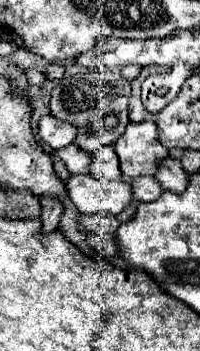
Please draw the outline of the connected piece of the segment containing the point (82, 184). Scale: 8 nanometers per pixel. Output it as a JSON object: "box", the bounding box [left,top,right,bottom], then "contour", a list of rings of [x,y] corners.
{"box":[66,173,132,215],"contour":[[[78,173],[70,175],[70,179],[66,181],[66,189],[80,213],[106,211],[118,215],[132,201],[130,183],[124,177],[118,181],[108,181],[96,179],[90,173]]]}

